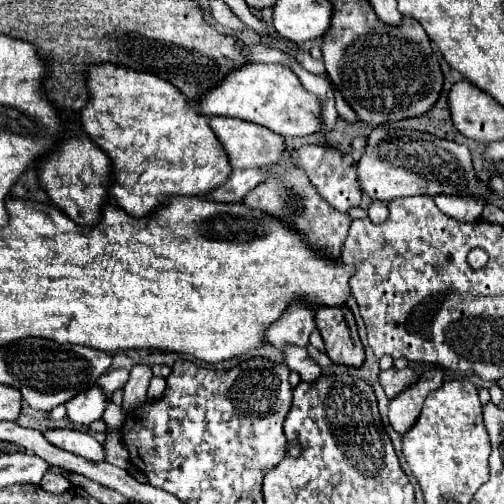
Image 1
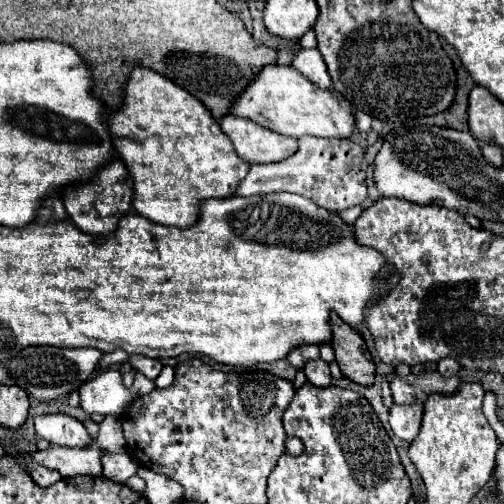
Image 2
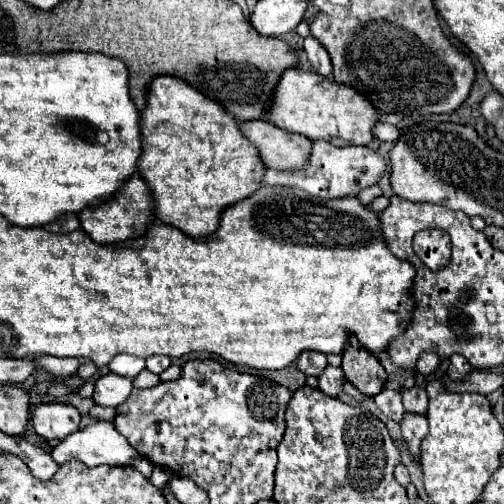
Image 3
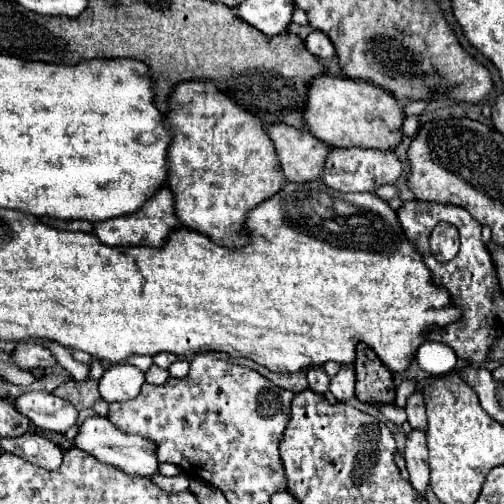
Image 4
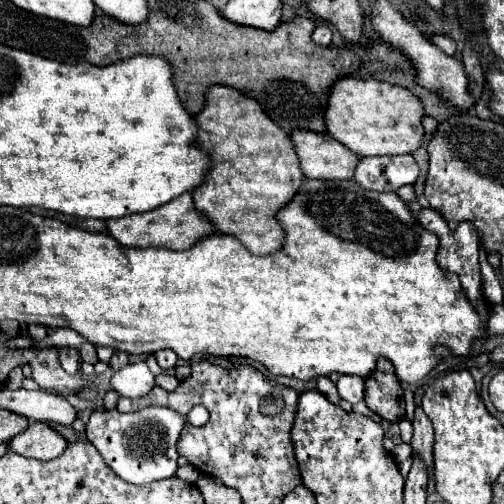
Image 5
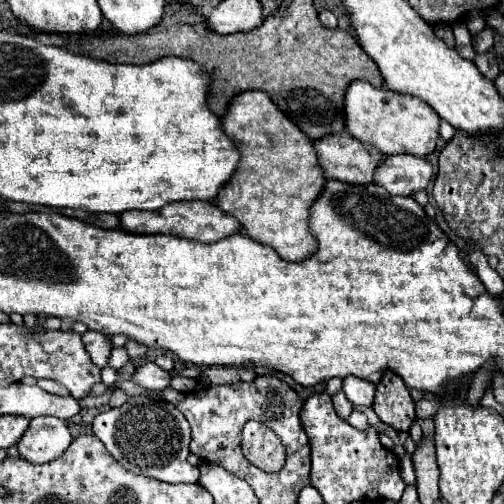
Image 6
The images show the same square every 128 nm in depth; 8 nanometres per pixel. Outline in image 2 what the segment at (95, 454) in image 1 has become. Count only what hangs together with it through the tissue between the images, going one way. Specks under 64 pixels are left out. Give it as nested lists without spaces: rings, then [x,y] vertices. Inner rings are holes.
[[[48,414],[48,416],[38,416],[34,424],[36,424],[36,434],[48,440],[52,446],[86,448],[88,444],[92,444],[92,436],[76,418],[64,414]],[[104,452],[104,456],[100,456],[102,462],[102,476],[106,480],[111,480],[116,483],[124,484],[130,476],[136,474],[138,464],[124,452],[124,454],[112,454],[112,452]]]

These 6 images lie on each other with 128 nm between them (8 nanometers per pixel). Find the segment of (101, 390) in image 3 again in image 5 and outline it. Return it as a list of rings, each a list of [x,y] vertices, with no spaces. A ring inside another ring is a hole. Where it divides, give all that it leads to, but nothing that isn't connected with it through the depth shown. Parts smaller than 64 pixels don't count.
[[[132,362],[112,376],[112,390],[124,398],[146,396],[154,388],[154,374],[144,362]]]

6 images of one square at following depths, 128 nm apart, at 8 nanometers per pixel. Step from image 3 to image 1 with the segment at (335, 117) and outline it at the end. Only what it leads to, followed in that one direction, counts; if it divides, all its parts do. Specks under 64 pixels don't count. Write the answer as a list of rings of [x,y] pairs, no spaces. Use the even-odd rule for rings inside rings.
[[[242,64],[234,68],[200,104],[192,104],[204,116],[230,116],[260,124],[284,138],[300,138],[318,132],[320,128],[320,100],[306,92],[298,76],[284,64]]]

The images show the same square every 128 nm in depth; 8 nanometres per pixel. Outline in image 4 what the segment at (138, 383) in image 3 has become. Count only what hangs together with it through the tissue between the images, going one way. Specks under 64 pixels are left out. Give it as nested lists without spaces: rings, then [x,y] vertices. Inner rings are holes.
[[[152,364],[152,366],[148,368],[148,372],[144,374],[144,378],[146,378],[148,384],[164,384],[164,382],[168,380],[168,372]]]

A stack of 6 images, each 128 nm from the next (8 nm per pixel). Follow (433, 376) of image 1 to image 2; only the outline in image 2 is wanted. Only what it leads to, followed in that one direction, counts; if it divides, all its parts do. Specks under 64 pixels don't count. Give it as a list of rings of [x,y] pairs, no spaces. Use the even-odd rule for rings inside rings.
[[[448,358],[448,360],[440,360],[440,362],[438,362],[438,374],[444,376],[444,378],[454,376],[458,370],[460,370],[460,364],[458,364],[456,360],[452,360],[452,358]],[[394,404],[390,408],[392,432],[406,442],[412,442],[416,438],[420,430],[420,420],[422,420],[422,404]]]

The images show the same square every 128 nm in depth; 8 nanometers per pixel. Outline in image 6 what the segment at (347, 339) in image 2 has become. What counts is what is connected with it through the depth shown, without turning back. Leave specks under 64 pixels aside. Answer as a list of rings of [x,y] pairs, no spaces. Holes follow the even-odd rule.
[[[384,372],[382,380],[376,384],[376,396],[372,404],[378,418],[396,428],[408,432],[416,414],[414,414],[414,402],[408,394],[406,384],[396,376],[396,372]]]

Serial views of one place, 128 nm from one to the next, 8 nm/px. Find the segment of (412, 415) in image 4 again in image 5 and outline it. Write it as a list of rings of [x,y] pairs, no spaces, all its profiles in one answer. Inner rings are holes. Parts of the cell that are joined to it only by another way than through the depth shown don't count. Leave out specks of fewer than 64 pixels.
[[[416,406],[414,412],[414,420],[412,420],[412,428],[414,428],[414,436],[412,436],[412,452],[422,456],[428,470],[430,470],[430,480],[428,480],[428,494],[434,492],[434,478],[432,478],[432,444],[434,444],[434,430],[432,424],[428,420],[428,416],[424,414],[424,410],[420,406]]]

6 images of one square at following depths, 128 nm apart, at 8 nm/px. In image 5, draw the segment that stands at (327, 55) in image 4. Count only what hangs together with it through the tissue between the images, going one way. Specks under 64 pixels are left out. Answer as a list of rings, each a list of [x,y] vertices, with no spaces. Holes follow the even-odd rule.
[[[326,24],[318,26],[318,28],[312,32],[312,40],[314,40],[316,44],[320,44],[320,46],[330,46],[330,42],[332,42],[332,30],[330,30],[330,26],[326,26]]]

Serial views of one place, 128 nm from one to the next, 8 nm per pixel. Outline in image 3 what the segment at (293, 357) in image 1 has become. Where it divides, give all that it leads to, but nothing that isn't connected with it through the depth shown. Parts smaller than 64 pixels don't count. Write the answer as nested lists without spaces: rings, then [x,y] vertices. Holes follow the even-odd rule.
[[[326,366],[324,372],[318,376],[318,388],[328,396],[338,396],[342,392],[342,378],[344,378],[342,368]]]

